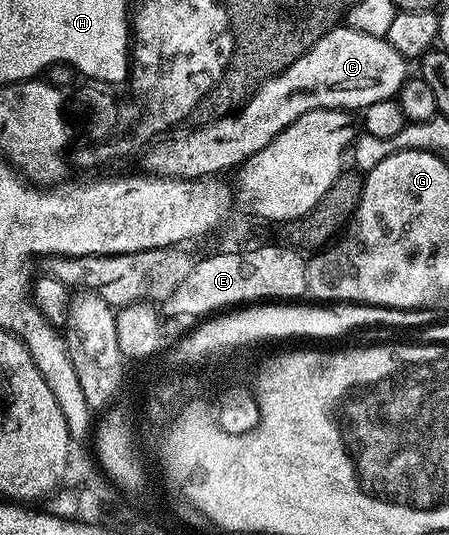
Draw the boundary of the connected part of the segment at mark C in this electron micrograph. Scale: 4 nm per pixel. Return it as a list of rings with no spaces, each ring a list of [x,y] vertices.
[[[354,28],[350,32],[333,32],[333,35],[326,37],[321,44],[318,44],[310,56],[299,60],[298,64],[290,62],[283,70],[282,79],[266,84],[253,104],[238,115],[238,120],[226,120],[225,123],[219,123],[215,128],[209,128],[207,131],[194,135],[193,139],[178,141],[175,150],[170,152],[169,168],[189,172],[192,178],[199,178],[199,176],[206,178],[209,177],[212,169],[218,168],[218,165],[241,160],[245,153],[253,152],[255,148],[262,148],[266,140],[272,142],[290,123],[300,118],[306,111],[316,108],[364,110],[370,104],[381,100],[395,99],[408,79],[406,65],[408,65],[406,56],[391,45],[386,38],[360,33]]]

